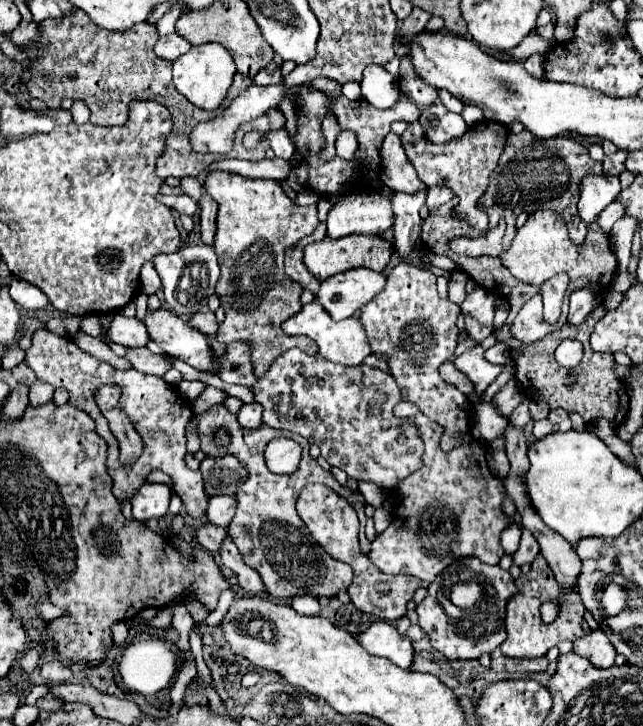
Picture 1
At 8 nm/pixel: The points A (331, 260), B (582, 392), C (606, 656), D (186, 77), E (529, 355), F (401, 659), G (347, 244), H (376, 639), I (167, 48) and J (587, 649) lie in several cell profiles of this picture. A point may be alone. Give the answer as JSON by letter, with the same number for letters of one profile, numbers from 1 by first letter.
{"A":1,"B":2,"C":3,"D":4,"E":2,"F":5,"G":1,"H":5,"I":6,"J":3}

